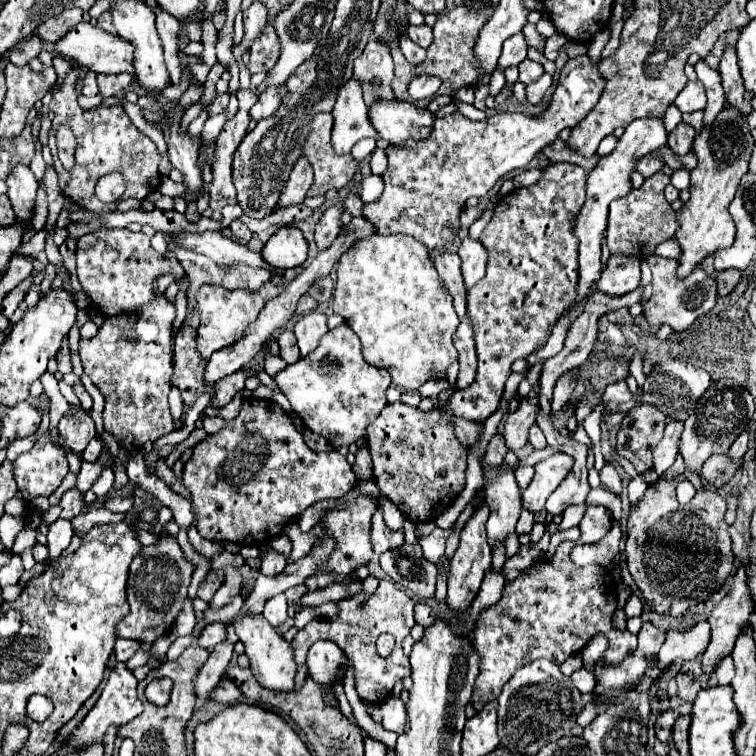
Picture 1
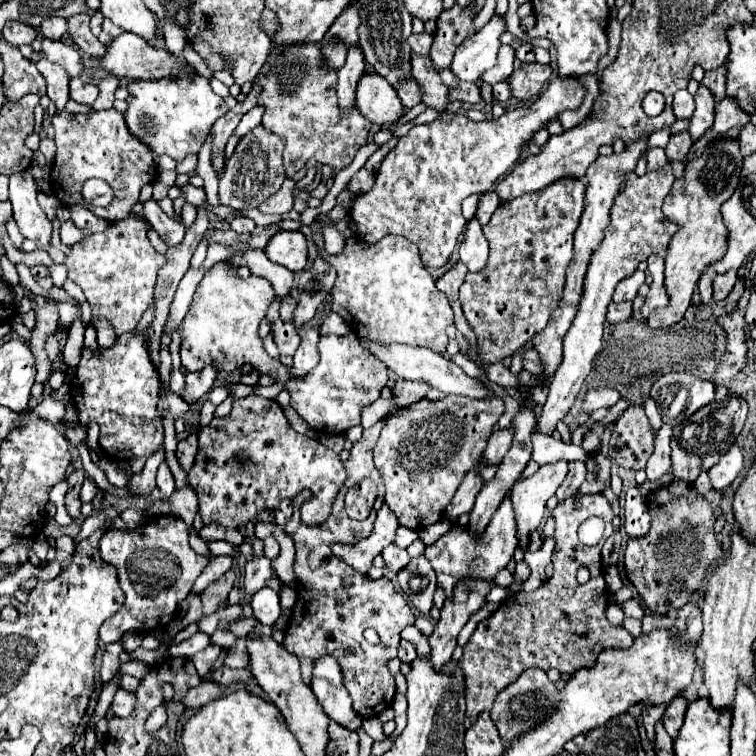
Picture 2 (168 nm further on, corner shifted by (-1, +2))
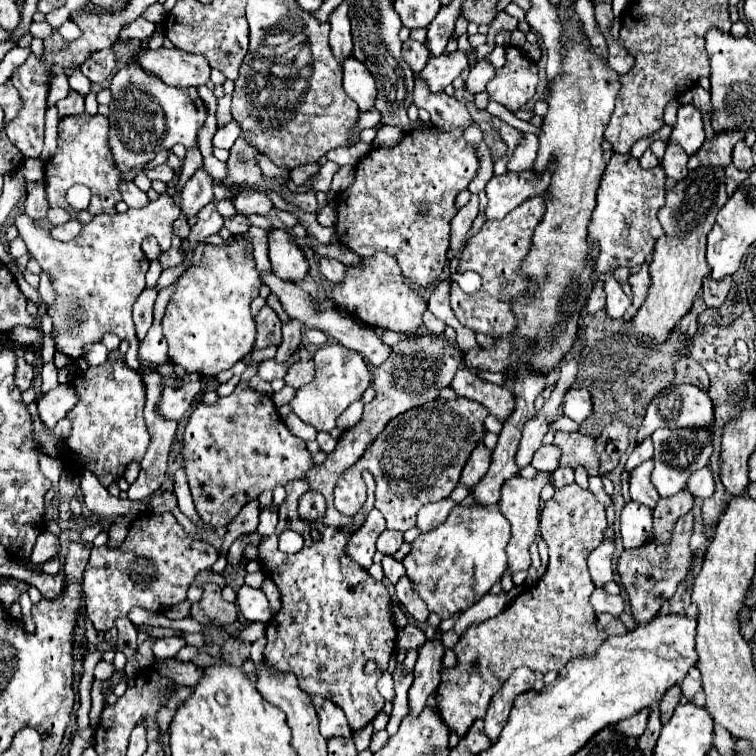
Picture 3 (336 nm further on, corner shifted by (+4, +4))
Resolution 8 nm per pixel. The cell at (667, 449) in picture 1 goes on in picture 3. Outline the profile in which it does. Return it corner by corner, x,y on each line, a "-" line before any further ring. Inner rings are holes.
647,459
639,467
635,467
631,471
629,489
631,489
633,501
643,503
643,505
653,509
659,501
659,493
655,493
655,487
651,485
651,469
653,469
653,459

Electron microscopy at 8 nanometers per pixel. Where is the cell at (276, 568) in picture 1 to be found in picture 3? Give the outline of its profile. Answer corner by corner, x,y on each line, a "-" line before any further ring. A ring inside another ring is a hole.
271,505
267,509
261,511
261,521
259,521
259,527
257,527
257,533
263,537
269,537
277,531
277,507

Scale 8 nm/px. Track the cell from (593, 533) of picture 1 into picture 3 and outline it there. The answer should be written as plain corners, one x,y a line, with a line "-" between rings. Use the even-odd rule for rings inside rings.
577,483
555,491
553,499
545,503
541,511
541,537
549,545
547,573
535,583
533,589
525,589
521,595
517,595
497,617
467,627
467,631
453,647
457,655
457,665
453,669
443,669
441,673
439,711
443,715
443,721
447,721
447,725
459,733
459,737
467,733
475,719
485,717
491,697
501,689
503,681
507,681
515,667
529,667
541,673
561,671
571,659
593,655
597,647
607,639
607,633
597,627
595,609
589,603
595,583
591,581
591,575
587,571
587,557
595,547
601,545
605,527
607,519
603,505
589,489
581,489

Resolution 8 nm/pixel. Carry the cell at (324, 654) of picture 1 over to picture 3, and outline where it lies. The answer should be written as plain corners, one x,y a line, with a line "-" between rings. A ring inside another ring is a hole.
311,697
317,715
319,715
319,731
323,733
325,739
341,735
341,737
351,737
351,727
347,725
347,717
339,705
333,701
327,701
325,697

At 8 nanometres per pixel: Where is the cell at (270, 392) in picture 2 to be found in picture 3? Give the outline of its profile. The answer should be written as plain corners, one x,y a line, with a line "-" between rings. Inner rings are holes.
313,359
309,361
297,361
293,363
289,369
287,369
287,375
285,375
285,383
293,389
299,389
303,387
307,381
313,379
313,373
315,373
315,363

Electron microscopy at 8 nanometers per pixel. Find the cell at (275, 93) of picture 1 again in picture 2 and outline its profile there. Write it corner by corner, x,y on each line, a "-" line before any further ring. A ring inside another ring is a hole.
252,107
244,117
242,117
242,121
238,123
238,127
236,127
236,131
234,131
234,135
236,137
244,137
246,133
250,133
256,125
260,125
260,119
262,119
262,113
264,113
264,107

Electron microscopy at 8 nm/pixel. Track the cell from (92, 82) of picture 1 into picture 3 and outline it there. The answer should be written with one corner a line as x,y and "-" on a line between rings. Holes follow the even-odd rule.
69,91
67,99
63,99
63,101
57,103
57,109
59,109
61,117
85,113
85,97
81,93
77,93
77,91

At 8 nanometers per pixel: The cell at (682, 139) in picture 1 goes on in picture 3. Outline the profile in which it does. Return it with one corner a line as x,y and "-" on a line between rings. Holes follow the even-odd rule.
667,145
667,151
663,155
663,169
667,173
667,177
671,177
673,181
681,181
687,175
687,153
683,153
683,149
679,149
679,145

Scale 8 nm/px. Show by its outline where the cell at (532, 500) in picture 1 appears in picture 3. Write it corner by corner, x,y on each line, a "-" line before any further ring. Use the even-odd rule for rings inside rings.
537,471
537,475
533,479
523,479
521,475
511,477
509,481
503,483
501,487
501,501
499,507
503,511
503,515
509,519
511,523
511,541
507,545
507,557
509,557
509,571
521,571
521,569
529,569
531,559
529,559
529,545
535,541
537,531
539,531
539,493
541,489
551,481
551,473
549,471

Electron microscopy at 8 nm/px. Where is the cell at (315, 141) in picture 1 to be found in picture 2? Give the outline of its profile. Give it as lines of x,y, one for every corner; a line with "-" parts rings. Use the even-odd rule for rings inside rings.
270,9
262,11
260,27
272,39
272,47
270,47
270,55
268,55
266,63
262,65
260,73
254,77
252,85
262,87
260,99
258,99
258,105
262,105
266,109
264,117
262,117
262,127
284,139
284,169
286,169
286,175
292,177
298,169
302,169
306,165
306,161
310,157
314,157
320,165
334,167
336,171
344,169
346,165
352,163
356,151
366,145
368,131
370,131
372,123
368,123
368,119
364,119
356,109
346,111
346,113
340,111
338,97
336,97
336,79
338,77
336,77
336,71
322,69
324,67
324,57
320,53
320,49
322,49
320,43
294,43
294,45
288,45
288,47
276,51
278,47
274,43
274,35
280,29
280,23
278,23
276,13
270,11

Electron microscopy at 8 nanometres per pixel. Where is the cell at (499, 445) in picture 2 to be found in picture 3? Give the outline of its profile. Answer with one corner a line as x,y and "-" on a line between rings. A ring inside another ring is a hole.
479,443
475,453
471,453
471,457
461,473
461,483
473,487
487,473
489,463
491,463
491,451
485,447
485,443

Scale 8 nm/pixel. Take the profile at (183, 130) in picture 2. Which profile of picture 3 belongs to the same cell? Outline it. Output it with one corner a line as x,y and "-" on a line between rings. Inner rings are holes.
133,63
115,73
109,87
113,91
113,101
109,105
109,145
121,171
143,167
159,151
171,149
175,143
181,143
185,149
197,147
197,133
207,119
207,109
197,87
167,87
161,79
145,73

